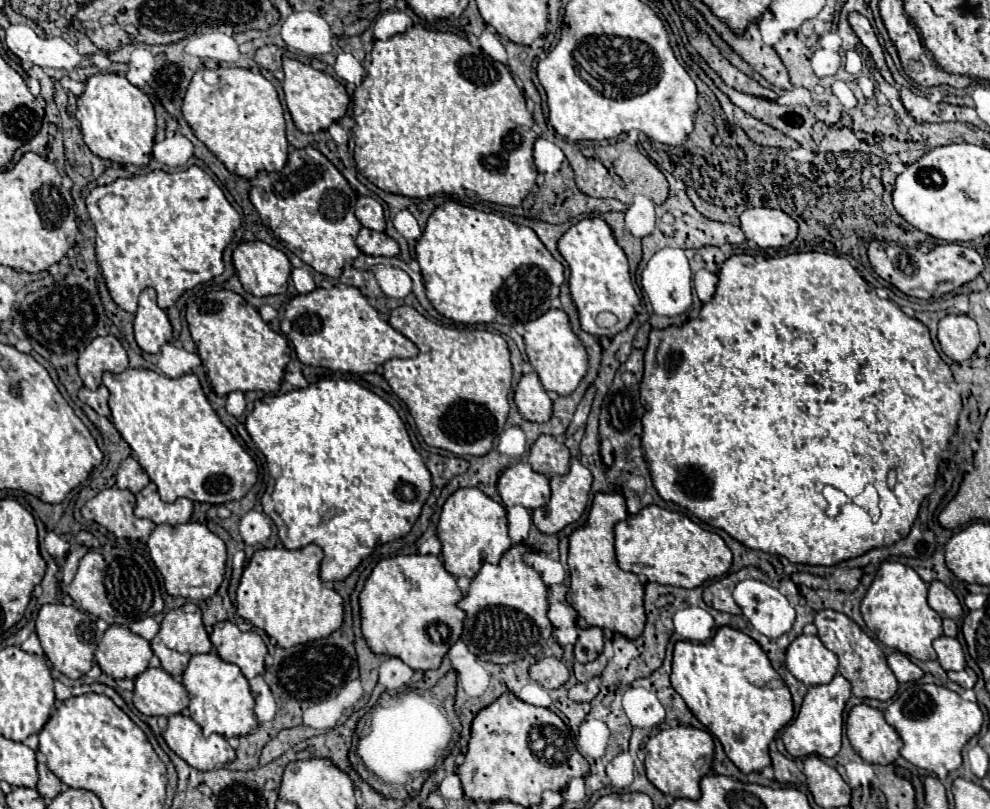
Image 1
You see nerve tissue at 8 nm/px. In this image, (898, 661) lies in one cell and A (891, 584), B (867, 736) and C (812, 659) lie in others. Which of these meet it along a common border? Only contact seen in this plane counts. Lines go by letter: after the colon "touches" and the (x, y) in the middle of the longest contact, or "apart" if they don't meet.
A: touches (902, 653)
B: apart
C: apart

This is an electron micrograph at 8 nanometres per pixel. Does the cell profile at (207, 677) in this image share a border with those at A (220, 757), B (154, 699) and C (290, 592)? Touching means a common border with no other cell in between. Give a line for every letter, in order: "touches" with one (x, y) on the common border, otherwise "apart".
A: touches (202, 729)
B: touches (187, 694)
C: apart

